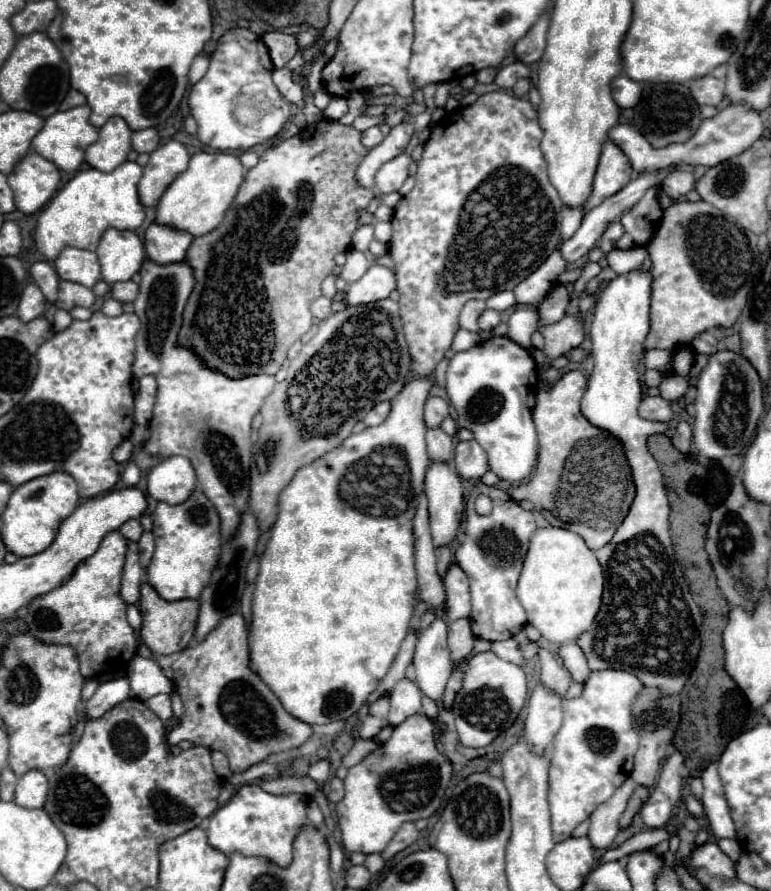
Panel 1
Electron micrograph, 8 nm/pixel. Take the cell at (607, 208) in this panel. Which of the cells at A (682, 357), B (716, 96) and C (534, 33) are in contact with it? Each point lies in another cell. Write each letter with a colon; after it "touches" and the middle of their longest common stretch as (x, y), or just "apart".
A: apart
B: apart
C: apart

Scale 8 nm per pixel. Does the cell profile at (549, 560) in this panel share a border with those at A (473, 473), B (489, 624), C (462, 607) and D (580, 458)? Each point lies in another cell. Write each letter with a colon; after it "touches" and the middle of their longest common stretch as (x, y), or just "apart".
A: apart
B: touches (527, 550)
C: apart
D: touches (576, 534)

